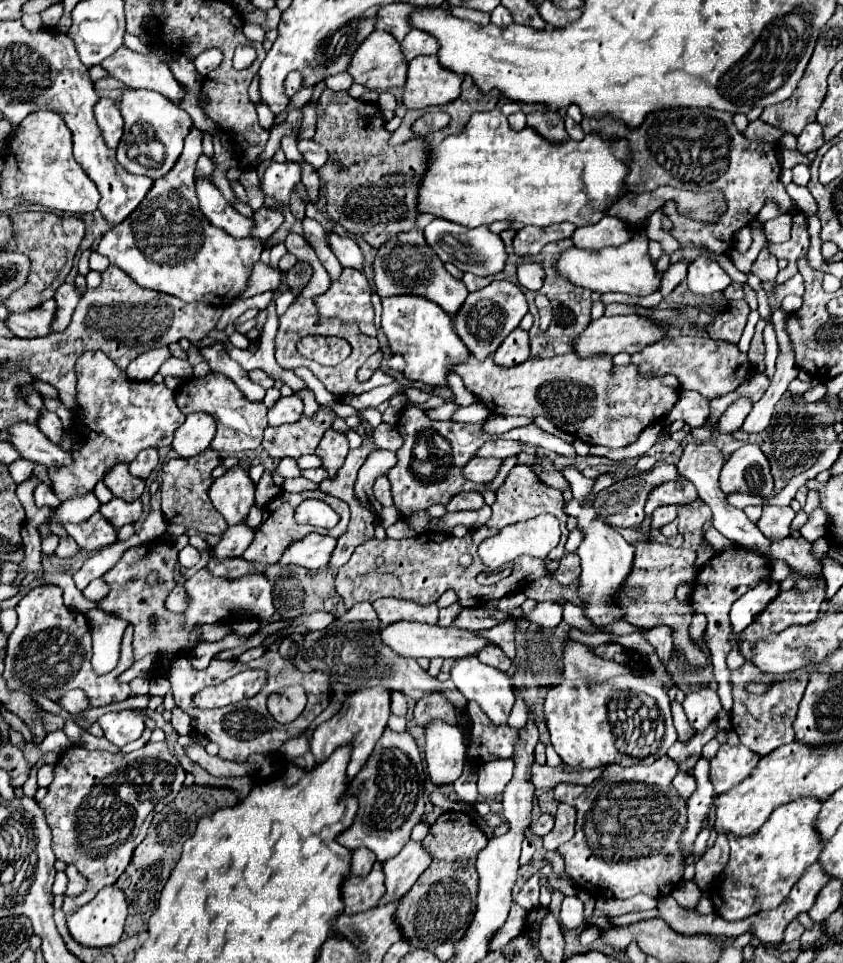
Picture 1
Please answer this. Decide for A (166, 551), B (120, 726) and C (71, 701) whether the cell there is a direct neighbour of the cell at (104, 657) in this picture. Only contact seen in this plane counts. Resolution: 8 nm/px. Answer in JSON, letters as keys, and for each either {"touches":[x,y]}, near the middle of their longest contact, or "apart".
{"A":{"touches":[114,614]},"B":"apart","C":"apart"}

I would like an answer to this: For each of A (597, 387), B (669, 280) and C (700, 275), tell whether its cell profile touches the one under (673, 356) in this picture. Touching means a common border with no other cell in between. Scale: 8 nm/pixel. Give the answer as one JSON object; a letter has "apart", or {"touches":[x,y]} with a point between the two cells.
{"A":{"touches":[656,377]},"B":"apart","C":"apart"}

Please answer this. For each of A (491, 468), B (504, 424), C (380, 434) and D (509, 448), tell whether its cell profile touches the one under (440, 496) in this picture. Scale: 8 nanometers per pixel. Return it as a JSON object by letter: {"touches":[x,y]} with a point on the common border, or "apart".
{"A":{"touches":[464,476]},"B":{"touches":[486,431]},"C":{"touches":[400,436]},"D":{"touches":[483,444]}}

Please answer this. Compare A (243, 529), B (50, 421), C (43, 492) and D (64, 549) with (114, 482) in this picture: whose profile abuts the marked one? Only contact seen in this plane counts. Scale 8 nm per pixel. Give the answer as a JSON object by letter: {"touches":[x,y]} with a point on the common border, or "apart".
{"A":"apart","B":"apart","C":"apart","D":"apart"}

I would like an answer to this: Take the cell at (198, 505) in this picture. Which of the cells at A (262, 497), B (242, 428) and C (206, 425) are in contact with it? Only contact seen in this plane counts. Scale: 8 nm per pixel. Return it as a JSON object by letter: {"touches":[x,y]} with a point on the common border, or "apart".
{"A":"apart","B":{"touches":[217,450]},"C":{"touches":[194,456]}}

